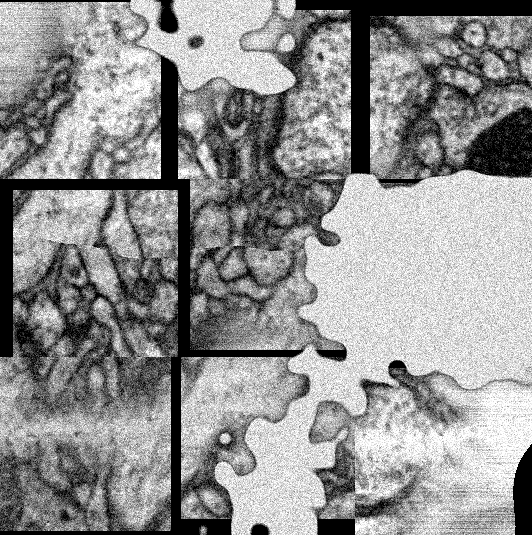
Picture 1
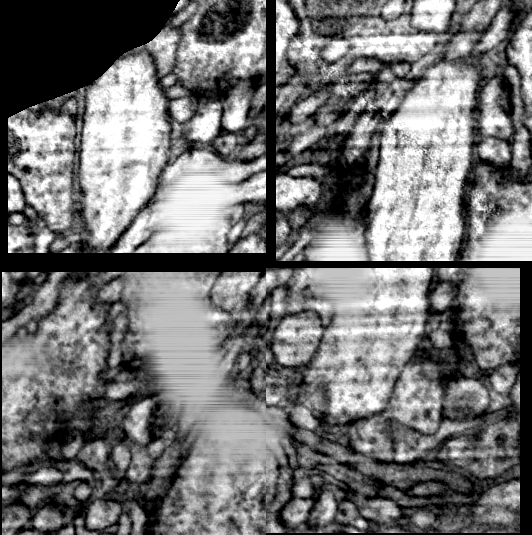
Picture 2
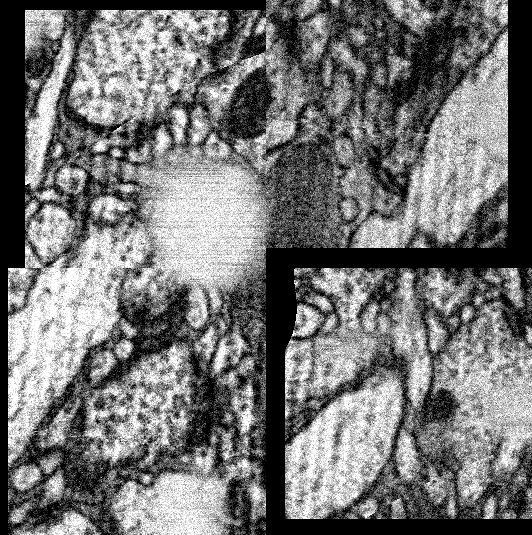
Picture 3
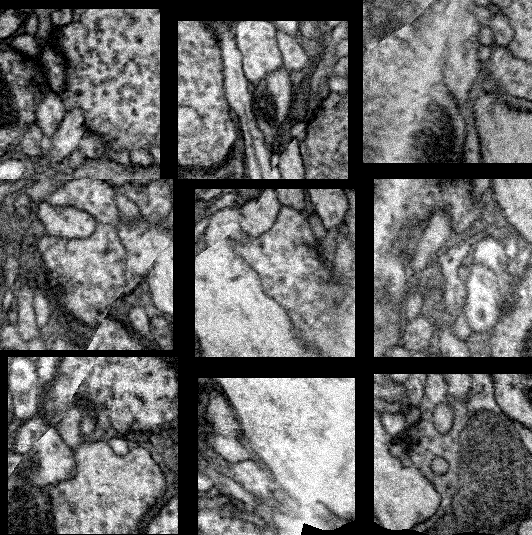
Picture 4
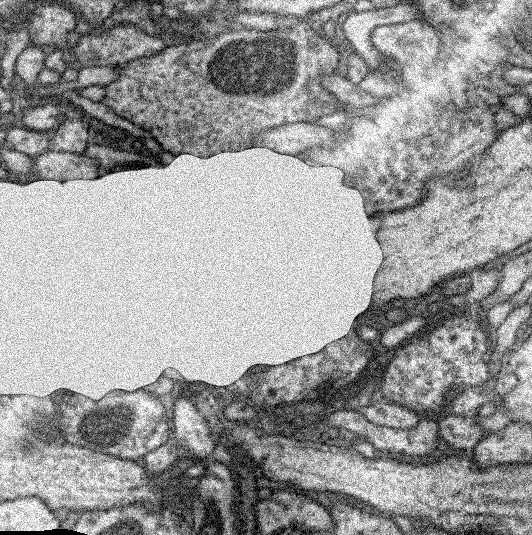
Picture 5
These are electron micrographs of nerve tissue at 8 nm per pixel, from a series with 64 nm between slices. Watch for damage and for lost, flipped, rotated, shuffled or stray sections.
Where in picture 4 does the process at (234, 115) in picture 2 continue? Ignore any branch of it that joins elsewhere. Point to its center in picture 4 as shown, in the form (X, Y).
(483, 307)

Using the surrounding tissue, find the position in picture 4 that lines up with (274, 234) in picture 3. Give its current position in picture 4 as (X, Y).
(511, 498)

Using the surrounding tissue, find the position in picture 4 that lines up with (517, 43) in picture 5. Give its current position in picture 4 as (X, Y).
(475, 419)

